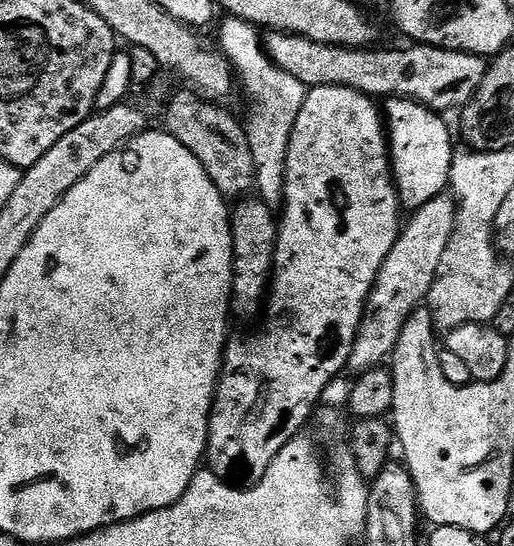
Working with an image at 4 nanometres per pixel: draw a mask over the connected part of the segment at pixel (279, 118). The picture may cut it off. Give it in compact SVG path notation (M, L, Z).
M228 16L223 20L224 23L223 21L219 23L221 26L218 49L232 67L239 89L241 86L245 96L248 97L248 119L245 117L242 125L248 137L250 152L254 156L256 169L254 186L259 198L276 212L281 209L284 200L286 187L284 174L290 136L294 132L298 112L302 110L306 88L301 82L294 80L290 72L282 72L282 68L278 68L268 59L268 53L264 50L257 27L243 22L241 18Z

